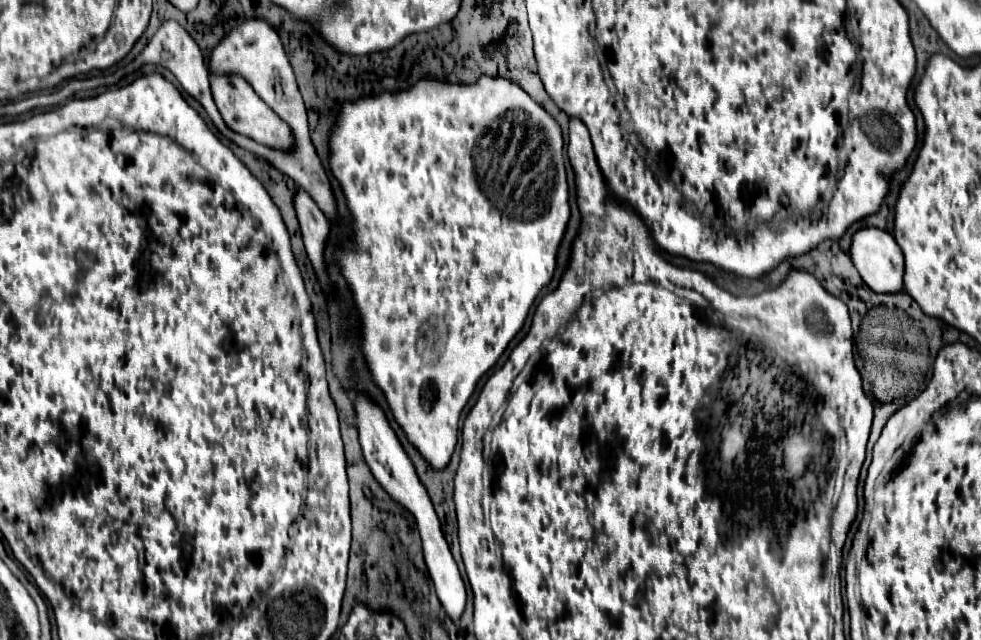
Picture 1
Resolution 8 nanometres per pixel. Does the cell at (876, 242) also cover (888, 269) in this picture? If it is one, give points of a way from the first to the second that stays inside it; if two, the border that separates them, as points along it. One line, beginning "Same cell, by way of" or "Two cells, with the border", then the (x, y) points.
Same cell, by way of (879, 256)

